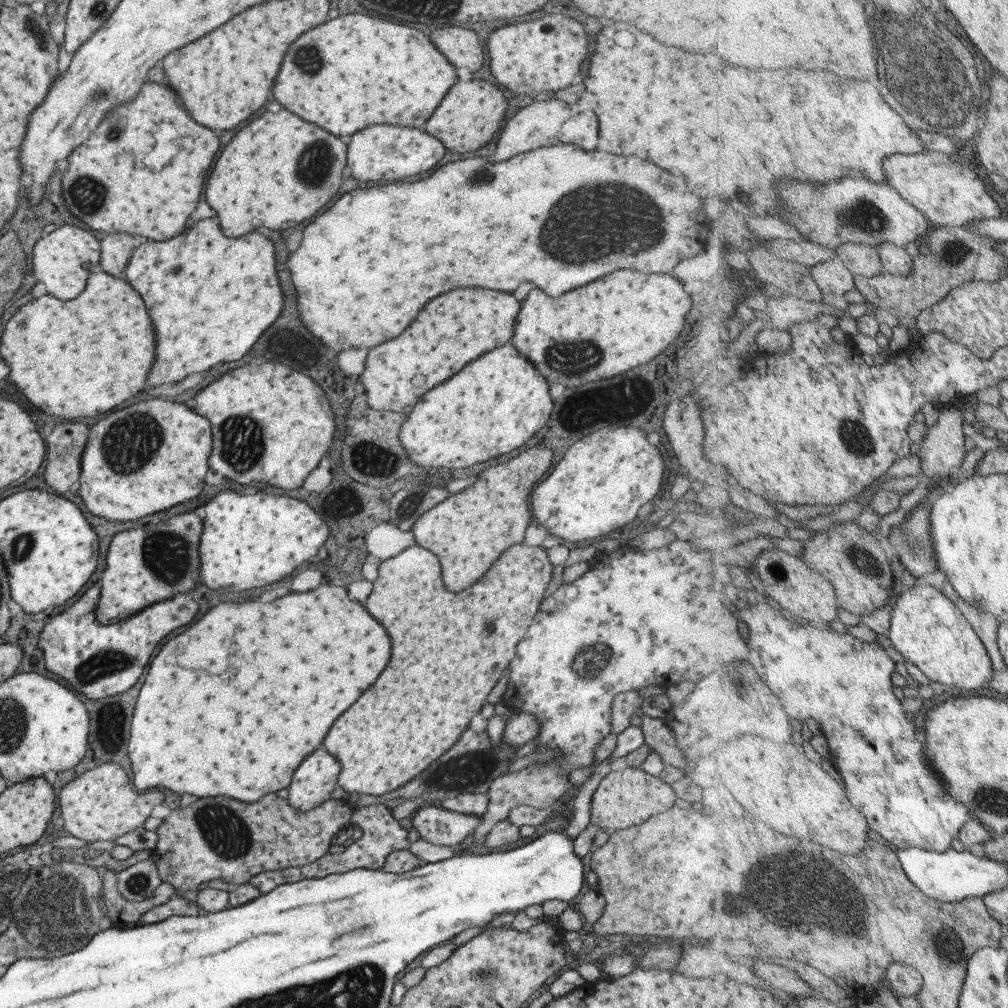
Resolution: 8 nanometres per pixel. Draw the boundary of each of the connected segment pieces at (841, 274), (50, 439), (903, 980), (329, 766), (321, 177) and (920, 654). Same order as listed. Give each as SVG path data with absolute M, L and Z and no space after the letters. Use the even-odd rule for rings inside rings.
M840 259L825 261L811 269L813 279L819 288L832 294L847 294L856 289L856 277Z
M61 422L43 438L45 446L44 482L53 488L56 495L78 492L80 458L87 442L88 427L81 422Z
M893 964L886 972L888 988L898 997L917 996L924 985L924 978L918 968L912 965Z
M315 750L304 758L292 774L286 797L290 807L308 811L318 807L336 788L340 762L325 750Z
M287 110L265 112L239 128L227 142L207 176L203 194L207 196L207 204L219 214L219 228L227 238L237 238L257 228L287 230L309 220L337 194L345 165L346 145L337 136L303 122Z
M917 582L895 596L889 638L907 661L916 665L930 680L959 690L988 688L996 676L989 651L973 630L962 610L944 593Z

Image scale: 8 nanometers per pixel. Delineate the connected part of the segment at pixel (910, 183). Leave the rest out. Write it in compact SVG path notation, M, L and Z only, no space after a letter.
M929 149L917 154L897 153L885 159L884 169L889 184L941 228L965 228L975 221L1002 215L998 200L987 192L978 170L959 164L950 155Z

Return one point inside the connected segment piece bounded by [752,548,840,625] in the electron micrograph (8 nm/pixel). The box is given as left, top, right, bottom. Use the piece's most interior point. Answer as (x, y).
(789, 580)

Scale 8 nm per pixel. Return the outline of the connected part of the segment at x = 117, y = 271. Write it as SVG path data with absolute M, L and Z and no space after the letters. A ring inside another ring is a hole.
M107 234L99 241L99 246L98 268L109 276L123 279L125 265L134 249L133 238L129 234Z

